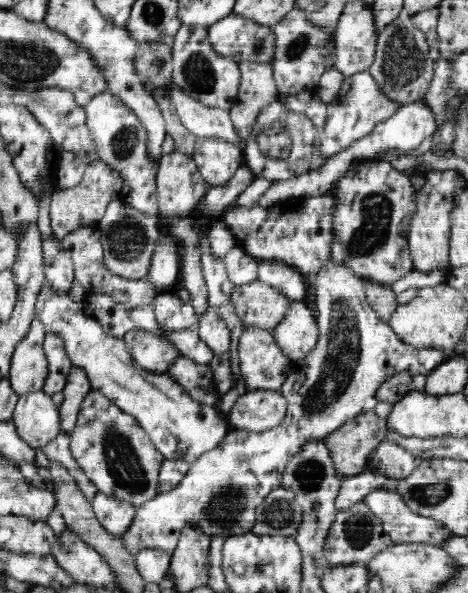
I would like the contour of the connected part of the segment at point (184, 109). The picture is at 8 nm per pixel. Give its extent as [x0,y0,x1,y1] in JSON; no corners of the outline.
[164,83,242,150]

